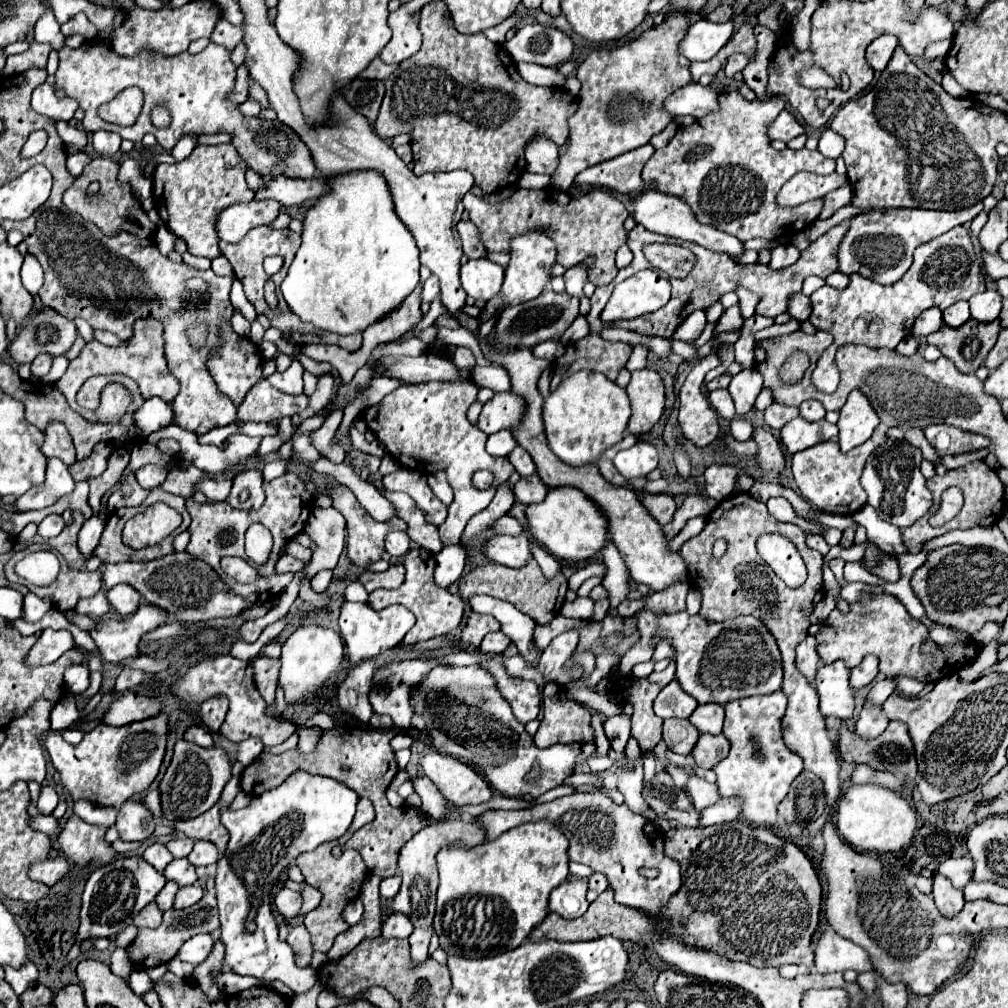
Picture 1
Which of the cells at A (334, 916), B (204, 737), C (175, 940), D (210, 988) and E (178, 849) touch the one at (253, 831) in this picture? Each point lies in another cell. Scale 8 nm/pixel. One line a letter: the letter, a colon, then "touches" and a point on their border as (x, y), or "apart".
A: touches (307, 851)
B: apart
C: touches (218, 911)
D: touches (223, 951)
E: apart

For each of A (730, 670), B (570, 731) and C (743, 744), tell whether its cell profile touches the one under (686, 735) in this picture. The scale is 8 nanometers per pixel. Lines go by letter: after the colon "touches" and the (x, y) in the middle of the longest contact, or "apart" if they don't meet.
A: apart
B: apart
C: apart

